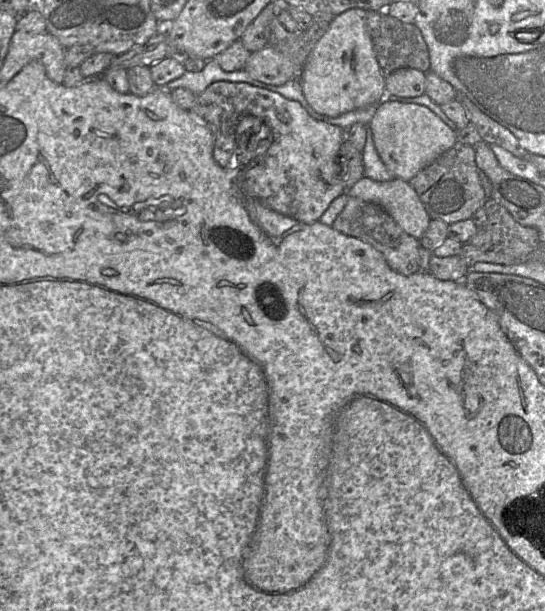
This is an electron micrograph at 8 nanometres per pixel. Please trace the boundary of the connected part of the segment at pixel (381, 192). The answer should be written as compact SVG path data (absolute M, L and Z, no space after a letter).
M363 177L345 194L378 205L407 234L418 240L431 221L416 191L408 181L399 178L380 182Z

